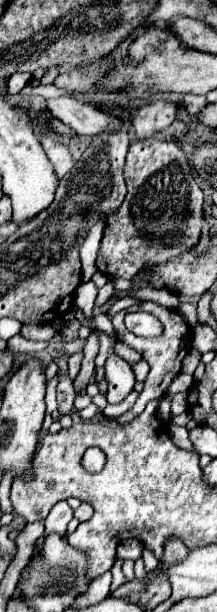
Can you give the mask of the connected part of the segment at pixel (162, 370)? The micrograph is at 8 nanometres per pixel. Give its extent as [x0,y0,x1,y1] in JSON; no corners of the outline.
[111,301,191,421]

